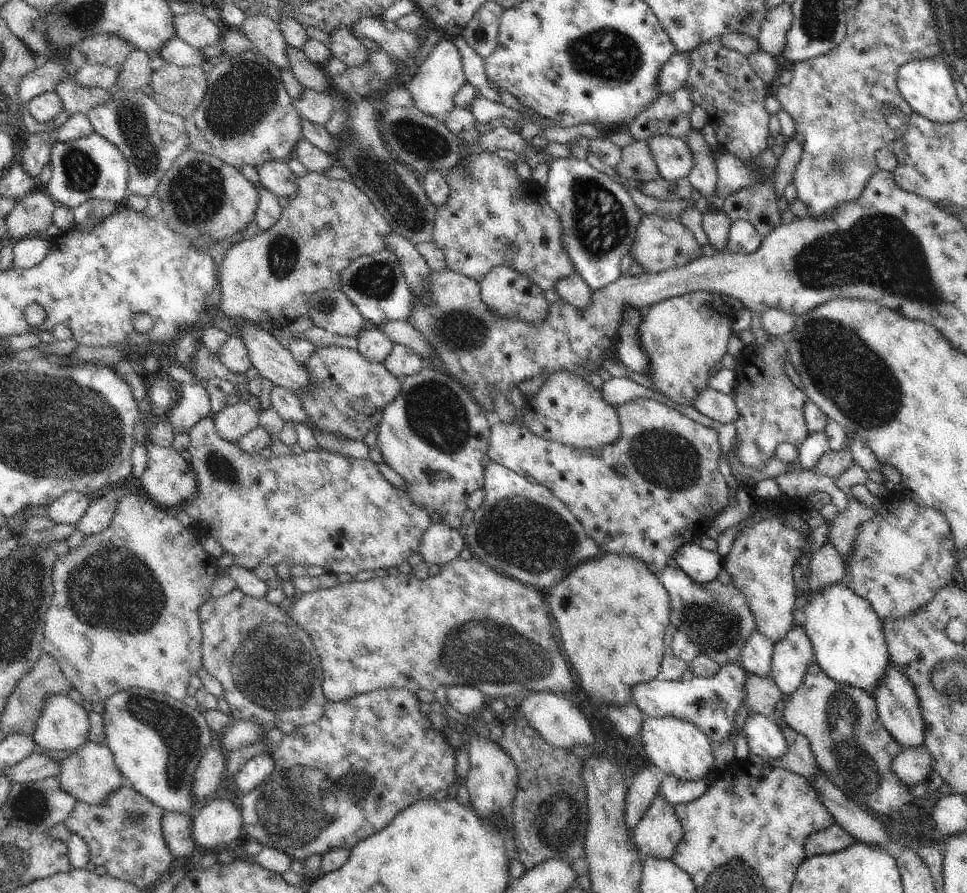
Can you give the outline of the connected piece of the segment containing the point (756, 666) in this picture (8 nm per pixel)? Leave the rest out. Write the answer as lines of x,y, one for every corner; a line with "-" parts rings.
754,629
735,660
748,674
770,676
773,643
773,640

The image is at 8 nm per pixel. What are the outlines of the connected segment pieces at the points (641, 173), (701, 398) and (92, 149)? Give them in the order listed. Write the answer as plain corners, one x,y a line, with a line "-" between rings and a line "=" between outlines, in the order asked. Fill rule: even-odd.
634,141
621,150
621,159
615,166
620,177
636,182
652,182
660,173
646,141
=
710,387
699,392
691,406
708,418
718,420
720,424
733,422
739,415
732,395
724,394
=
93,132
74,142
56,142
50,158
53,168
46,188
57,204
74,211
90,199
125,201
129,164
121,150
107,138

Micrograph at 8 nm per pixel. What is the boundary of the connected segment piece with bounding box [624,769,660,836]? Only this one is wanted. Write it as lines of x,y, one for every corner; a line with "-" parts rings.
649,769
633,776
629,782
629,791
625,798
625,825
629,835
640,822
643,814
646,814
654,795
658,793
660,783

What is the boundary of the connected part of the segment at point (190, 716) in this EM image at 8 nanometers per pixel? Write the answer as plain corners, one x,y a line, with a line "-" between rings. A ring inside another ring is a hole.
140,687
113,694
104,703
104,744
112,751
114,764
120,769
126,782
166,812
186,812
194,816
200,805
193,801
191,795
193,774
206,751
205,745
214,742
214,732
205,721
203,710
192,708
169,694

